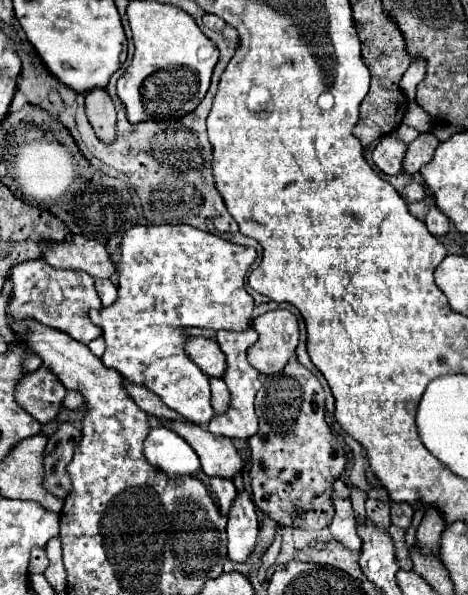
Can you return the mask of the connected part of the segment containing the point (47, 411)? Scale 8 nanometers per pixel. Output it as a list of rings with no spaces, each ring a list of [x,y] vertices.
[[[46,365],[24,375],[24,379],[16,385],[16,401],[40,423],[50,423],[56,419],[64,397],[66,387]]]

